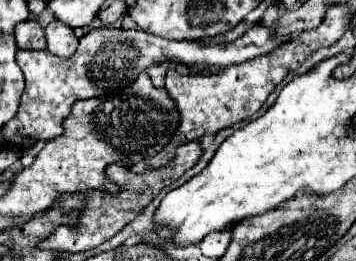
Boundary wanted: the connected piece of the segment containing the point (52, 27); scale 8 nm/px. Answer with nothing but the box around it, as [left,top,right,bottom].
[46,21,78,57]

